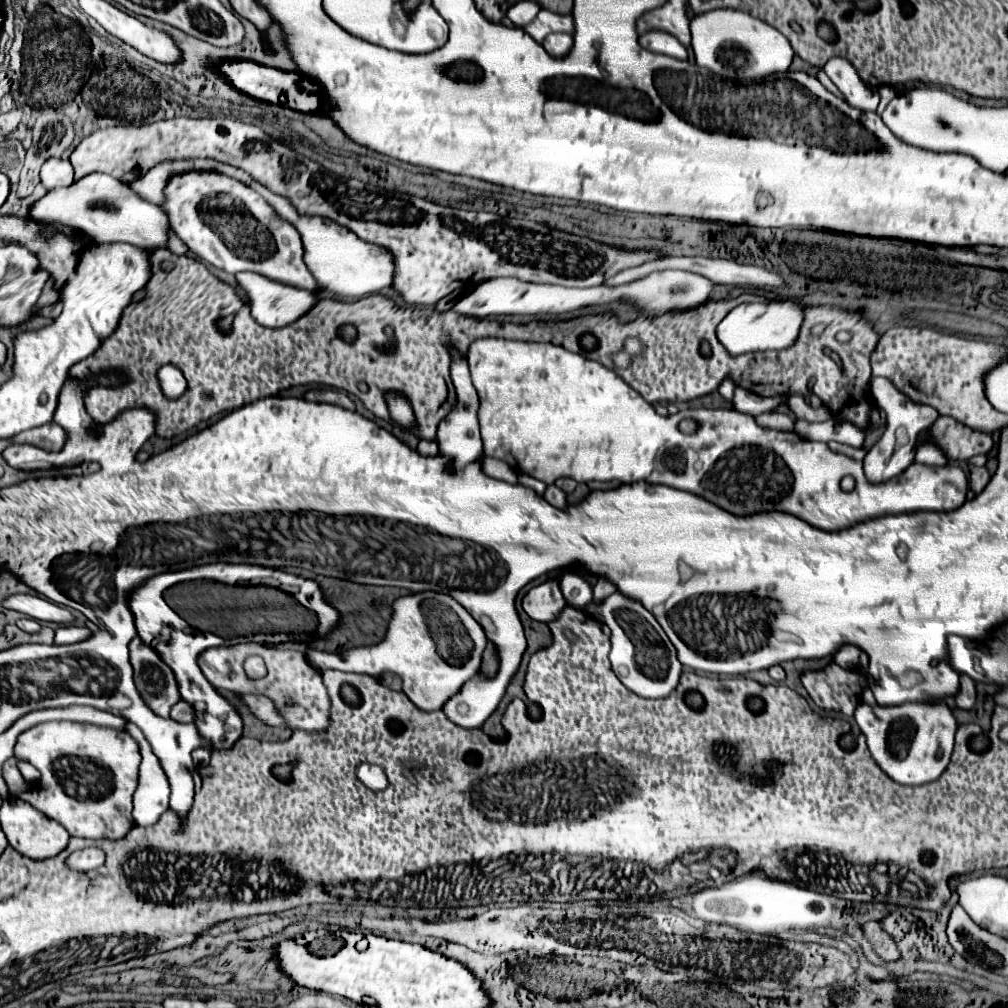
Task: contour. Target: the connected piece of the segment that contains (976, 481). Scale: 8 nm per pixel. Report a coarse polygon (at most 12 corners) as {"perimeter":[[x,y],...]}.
{"perimeter":[[971,466],[971,490],[979,494],[987,482],[989,472]]}

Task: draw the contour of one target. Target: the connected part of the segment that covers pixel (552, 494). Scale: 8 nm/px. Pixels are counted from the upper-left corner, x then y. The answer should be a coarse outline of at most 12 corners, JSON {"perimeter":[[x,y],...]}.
{"perimeter":[[557,486],[545,490],[545,500],[555,508],[565,510],[565,492]]}

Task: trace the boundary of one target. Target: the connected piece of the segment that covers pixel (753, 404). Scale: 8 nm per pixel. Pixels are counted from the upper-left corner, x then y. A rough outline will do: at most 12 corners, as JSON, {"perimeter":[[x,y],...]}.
{"perimeter":[[735,388],[733,408],[751,416],[777,408],[781,398],[761,398]]}

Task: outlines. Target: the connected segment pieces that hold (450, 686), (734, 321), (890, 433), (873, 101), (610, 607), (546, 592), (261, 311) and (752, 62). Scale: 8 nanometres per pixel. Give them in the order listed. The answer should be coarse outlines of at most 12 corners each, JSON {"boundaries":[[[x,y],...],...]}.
{"boundaries":[[[441,592],[393,602],[381,644],[305,652],[323,670],[395,672],[439,710],[481,664],[477,620]],[[791,300],[739,304],[717,326],[733,356],[789,348],[803,322]],[[885,378],[871,394],[887,428],[863,458],[881,484],[915,462],[917,436],[941,414]],[[845,58],[827,62],[827,76],[845,100],[875,112],[879,92],[871,90]],[[619,590],[597,604],[611,666],[641,698],[669,696],[675,646]],[[557,578],[531,588],[523,610],[553,622],[567,602]],[[253,272],[237,284],[251,316],[277,328],[295,322],[315,294]],[[741,10],[691,20],[697,64],[725,78],[787,72],[789,40]]]}

